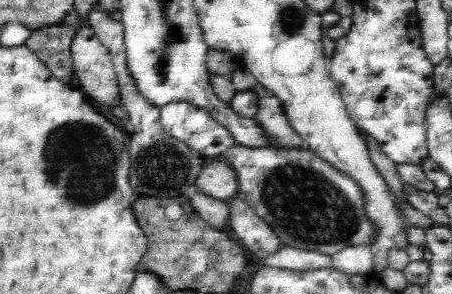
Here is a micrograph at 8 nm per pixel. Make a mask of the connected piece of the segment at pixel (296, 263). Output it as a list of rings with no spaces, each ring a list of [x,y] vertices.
[[[284,245],[280,251],[267,257],[265,264],[267,267],[293,271],[321,270],[332,266],[332,258],[331,254],[323,254],[320,251],[302,251]]]

